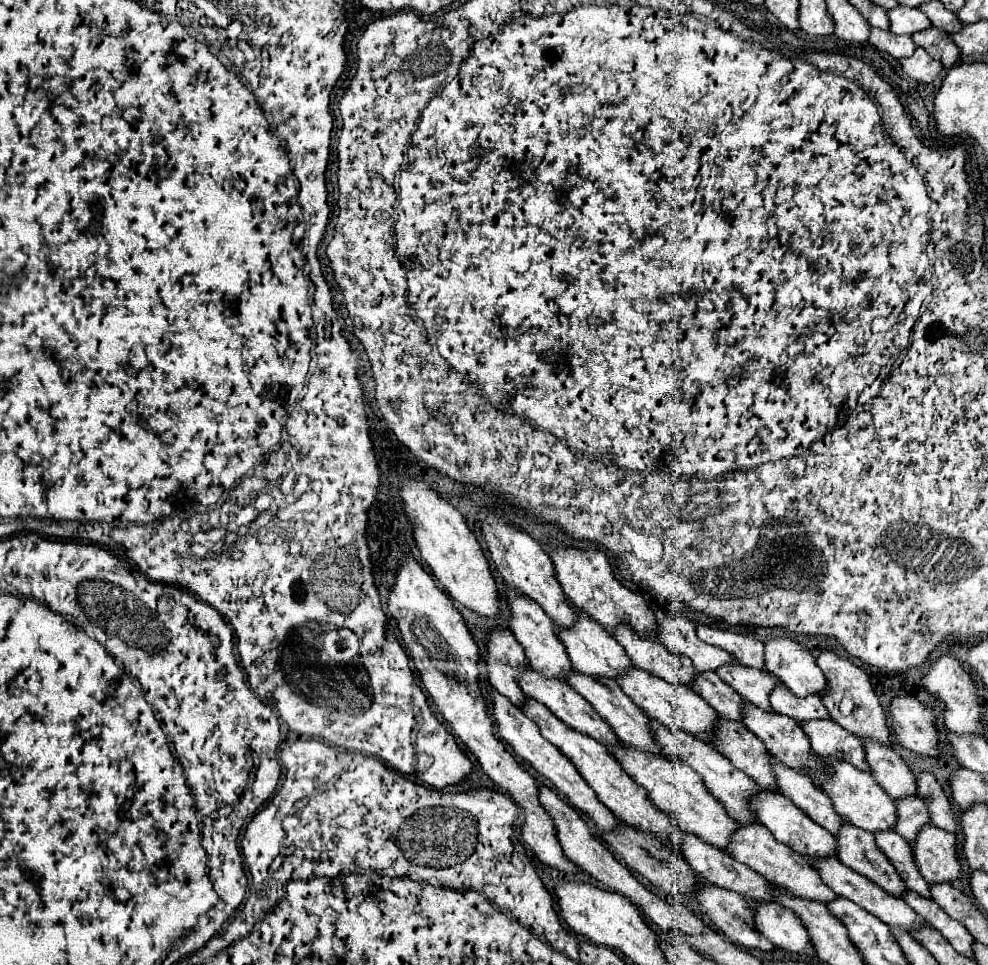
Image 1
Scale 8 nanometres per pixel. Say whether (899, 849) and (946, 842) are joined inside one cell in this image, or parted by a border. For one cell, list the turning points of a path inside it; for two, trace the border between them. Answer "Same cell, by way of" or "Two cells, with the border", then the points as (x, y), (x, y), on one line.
Two cells, with the border (911, 843), (911, 853), (915, 862), (915, 867), (919, 870), (919, 873), (922, 875), (922, 878), (924, 878), (924, 880), (929, 884)

